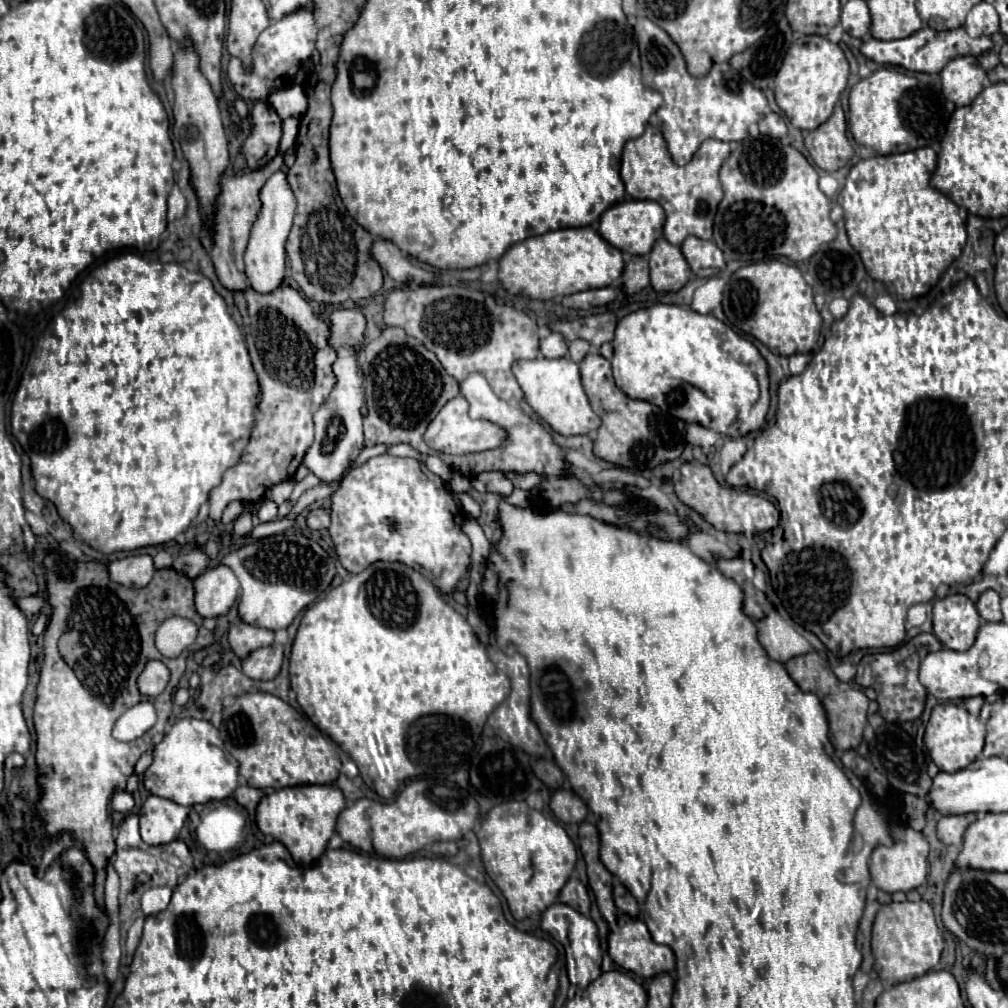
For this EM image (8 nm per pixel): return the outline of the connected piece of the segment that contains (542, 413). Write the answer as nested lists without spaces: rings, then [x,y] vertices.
[[[540,355],[532,361],[516,361],[512,371],[524,391],[526,403],[540,419],[544,419],[552,427],[552,431],[560,435],[584,435],[600,427],[600,417],[588,403],[588,397],[580,383],[578,365],[572,359],[546,359]]]

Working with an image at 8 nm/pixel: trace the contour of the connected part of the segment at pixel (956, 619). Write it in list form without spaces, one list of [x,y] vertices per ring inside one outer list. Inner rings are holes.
[[[960,593],[934,601],[934,635],[946,649],[968,651],[980,627],[976,605]]]

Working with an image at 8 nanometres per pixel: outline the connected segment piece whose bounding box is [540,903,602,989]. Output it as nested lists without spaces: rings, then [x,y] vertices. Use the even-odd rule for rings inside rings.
[[[554,903],[542,913],[542,925],[546,933],[550,933],[556,941],[564,945],[566,957],[566,971],[571,984],[585,989],[601,974],[602,951],[598,939],[598,929],[590,917],[584,916],[568,905]]]

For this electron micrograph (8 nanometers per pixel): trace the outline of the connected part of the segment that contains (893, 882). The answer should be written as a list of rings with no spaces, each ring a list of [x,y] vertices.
[[[890,825],[890,835],[894,839],[894,845],[890,845],[890,847],[880,845],[872,851],[872,857],[870,857],[872,883],[886,893],[894,893],[894,891],[906,893],[910,889],[920,887],[926,881],[930,843],[920,831],[916,831],[908,825]]]

